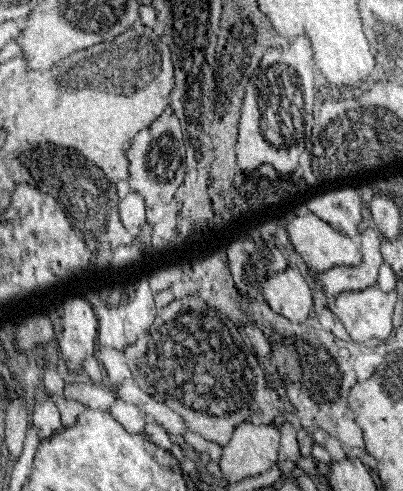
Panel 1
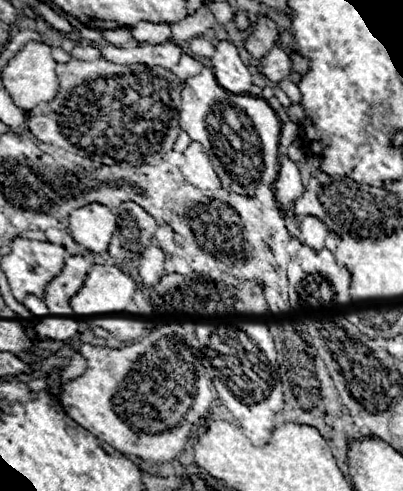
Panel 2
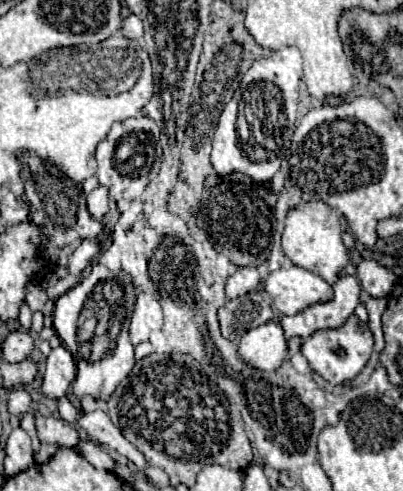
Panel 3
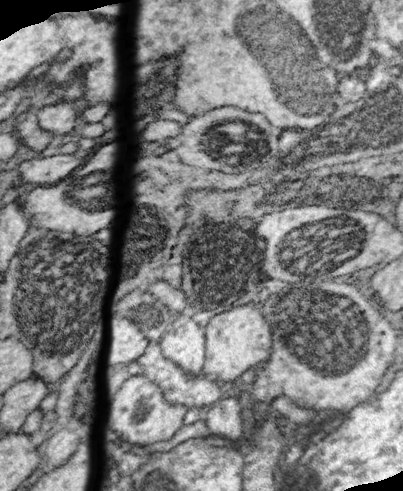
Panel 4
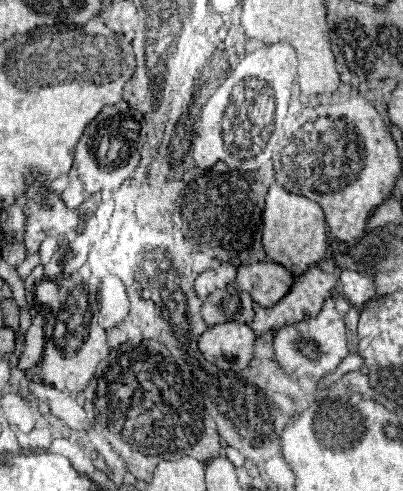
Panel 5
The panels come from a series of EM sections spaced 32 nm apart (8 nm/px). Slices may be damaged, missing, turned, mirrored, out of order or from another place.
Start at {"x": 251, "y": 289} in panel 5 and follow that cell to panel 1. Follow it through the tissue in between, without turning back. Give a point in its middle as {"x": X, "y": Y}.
{"x": 319, "y": 246}

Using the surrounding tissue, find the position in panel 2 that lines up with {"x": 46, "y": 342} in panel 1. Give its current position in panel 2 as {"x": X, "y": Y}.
{"x": 245, "y": 36}

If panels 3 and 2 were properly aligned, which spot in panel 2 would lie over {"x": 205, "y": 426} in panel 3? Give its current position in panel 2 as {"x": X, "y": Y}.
{"x": 86, "y": 124}

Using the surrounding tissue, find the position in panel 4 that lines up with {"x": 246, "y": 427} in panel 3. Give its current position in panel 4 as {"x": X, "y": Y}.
{"x": 77, "y": 364}

